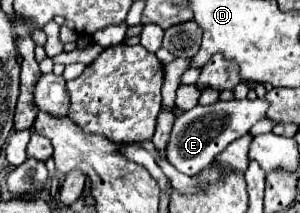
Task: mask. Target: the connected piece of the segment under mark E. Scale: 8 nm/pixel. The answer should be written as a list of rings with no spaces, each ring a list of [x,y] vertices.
[[[217,100],[211,106],[195,106],[193,110],[185,112],[183,116],[173,122],[173,134],[169,136],[169,146],[167,146],[167,160],[173,164],[179,172],[187,176],[195,176],[203,168],[211,164],[211,160],[233,140],[241,138],[243,134],[249,132],[249,128],[265,118],[265,112],[269,108],[267,100],[231,100],[223,102]]]

